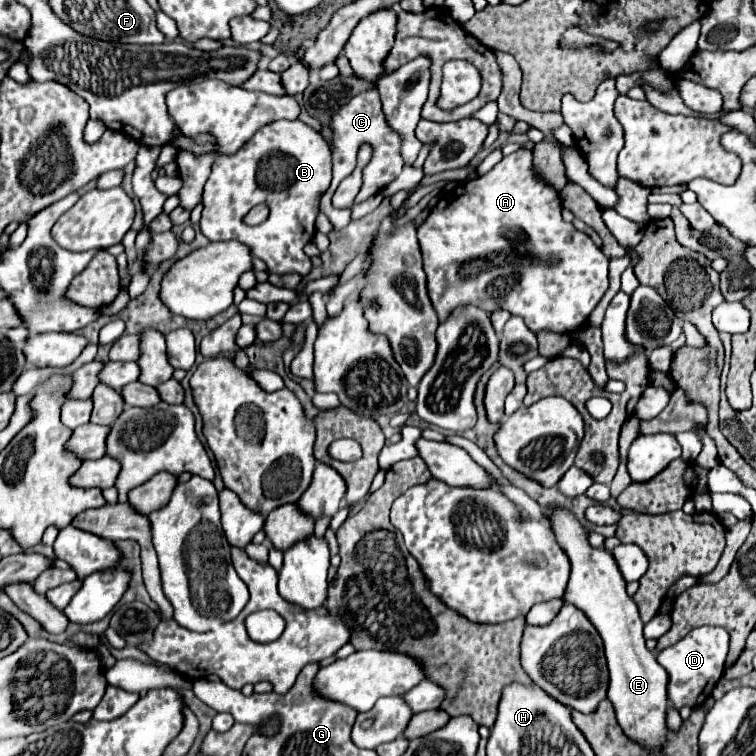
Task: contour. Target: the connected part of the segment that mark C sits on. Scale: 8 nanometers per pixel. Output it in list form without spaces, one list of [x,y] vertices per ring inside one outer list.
[[[366,90],[356,94],[348,104],[344,104],[332,118],[330,118],[330,130],[332,130],[332,152],[334,152],[334,178],[332,184],[328,188],[328,192],[324,194],[322,202],[320,202],[320,210],[330,218],[330,222],[334,224],[334,230],[344,228],[350,222],[350,210],[340,210],[332,206],[332,196],[338,188],[338,184],[350,176],[354,172],[356,166],[356,156],[362,144],[370,144],[372,146],[372,160],[364,166],[362,174],[364,174],[364,184],[360,188],[360,194],[356,196],[356,202],[364,202],[366,198],[378,194],[380,190],[384,190],[400,172],[402,172],[402,154],[400,154],[400,146],[402,146],[402,138],[398,136],[398,132],[394,132],[384,118],[382,112],[382,104],[380,104],[380,96],[378,90]]]

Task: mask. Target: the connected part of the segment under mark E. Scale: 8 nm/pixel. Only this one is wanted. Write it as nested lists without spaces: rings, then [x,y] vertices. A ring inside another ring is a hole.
[[[544,508],[548,526],[552,528],[560,548],[566,552],[572,564],[570,582],[564,600],[578,606],[588,620],[596,626],[604,640],[604,652],[610,670],[608,700],[614,704],[618,724],[632,740],[640,742],[644,748],[660,750],[666,742],[666,684],[668,672],[658,664],[656,654],[646,648],[646,638],[642,634],[644,622],[640,620],[636,602],[626,592],[626,580],[622,578],[618,564],[606,548],[592,548],[588,542],[588,530],[568,508]]]

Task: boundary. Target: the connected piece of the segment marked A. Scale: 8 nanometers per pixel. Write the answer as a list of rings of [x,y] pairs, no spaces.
[[[518,150],[510,156],[504,156],[500,164],[496,164],[490,172],[486,172],[484,176],[472,178],[466,184],[456,186],[454,190],[446,192],[438,204],[432,208],[430,216],[424,220],[424,224],[418,228],[418,242],[420,242],[420,250],[422,250],[422,260],[424,260],[424,272],[428,276],[428,294],[430,300],[438,312],[440,322],[446,320],[446,316],[462,304],[474,304],[486,312],[494,312],[494,310],[508,310],[510,314],[522,316],[526,326],[538,334],[542,330],[550,330],[550,332],[558,332],[558,334],[574,334],[578,330],[582,330],[582,326],[588,324],[588,316],[592,314],[592,310],[598,306],[598,302],[602,300],[604,292],[608,290],[608,258],[602,254],[602,250],[580,230],[576,230],[570,222],[562,220],[562,198],[560,192],[548,184],[548,180],[544,180],[536,170],[534,170],[534,162],[532,162],[532,150]]]

